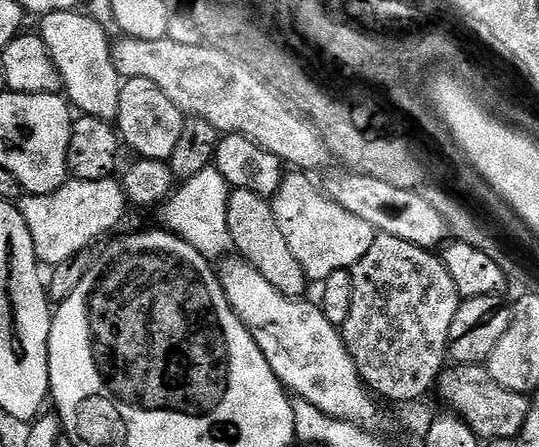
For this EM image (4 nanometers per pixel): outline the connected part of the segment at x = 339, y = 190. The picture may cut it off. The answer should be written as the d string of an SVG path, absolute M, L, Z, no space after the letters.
M358 176L347 179L348 182L339 182L332 188L330 197L337 203L340 211L348 210L352 219L365 223L380 235L406 242L411 248L420 246L423 250L431 250L444 241L443 237L448 237L449 231L441 216L433 208L427 207L414 193L390 187L377 179Z

